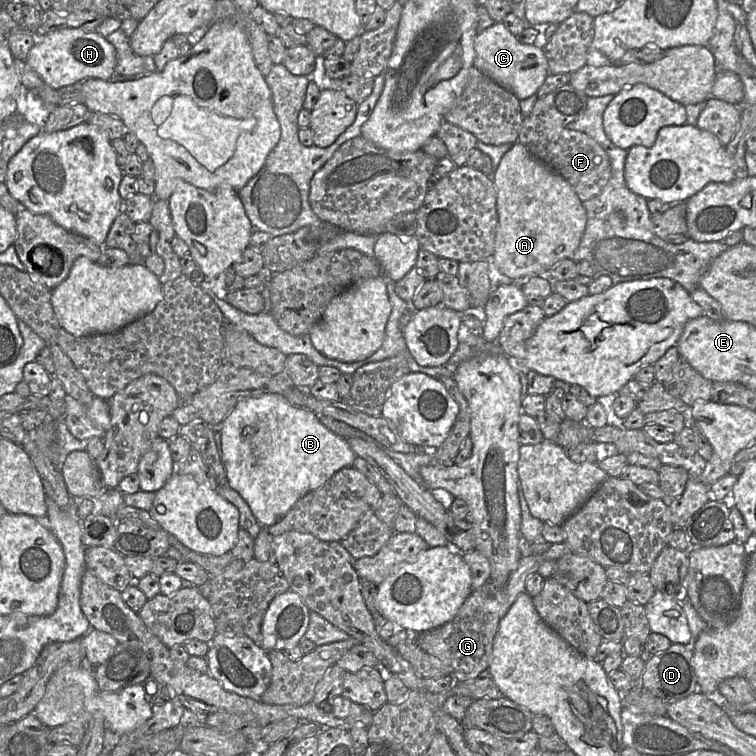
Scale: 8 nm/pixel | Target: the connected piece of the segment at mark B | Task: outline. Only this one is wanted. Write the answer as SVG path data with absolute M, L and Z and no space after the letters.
M280 394L240 400L221 424L220 456L228 484L243 497L264 527L278 522L301 497L322 486L335 472L352 467L357 457L347 440L328 429L316 413L291 404Z

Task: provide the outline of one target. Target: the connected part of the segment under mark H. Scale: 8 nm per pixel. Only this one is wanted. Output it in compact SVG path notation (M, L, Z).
M77 28L56 30L42 37L36 37L36 43L24 60L51 88L59 90L63 87L81 83L87 79L107 81L115 74L117 53L115 47L96 31L87 31Z

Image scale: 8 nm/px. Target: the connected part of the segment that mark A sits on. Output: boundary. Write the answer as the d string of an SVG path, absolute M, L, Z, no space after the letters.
M515 143L501 158L492 181L497 192L498 222L490 262L501 274L519 282L572 257L585 230L587 216L576 192L559 173L535 158L524 145Z

